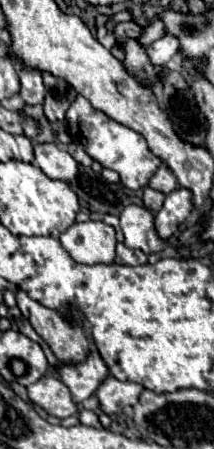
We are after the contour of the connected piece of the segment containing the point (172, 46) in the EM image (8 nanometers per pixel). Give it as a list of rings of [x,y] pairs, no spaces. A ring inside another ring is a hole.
[[[162,37],[158,41],[154,41],[148,49],[146,49],[152,65],[156,67],[166,67],[168,61],[178,53],[178,41],[174,41],[174,37]]]

